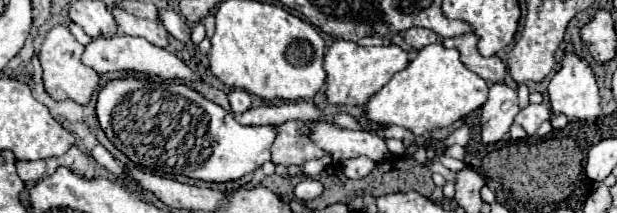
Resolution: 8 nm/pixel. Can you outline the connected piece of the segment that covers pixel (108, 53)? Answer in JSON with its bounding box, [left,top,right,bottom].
[82,33,200,81]

